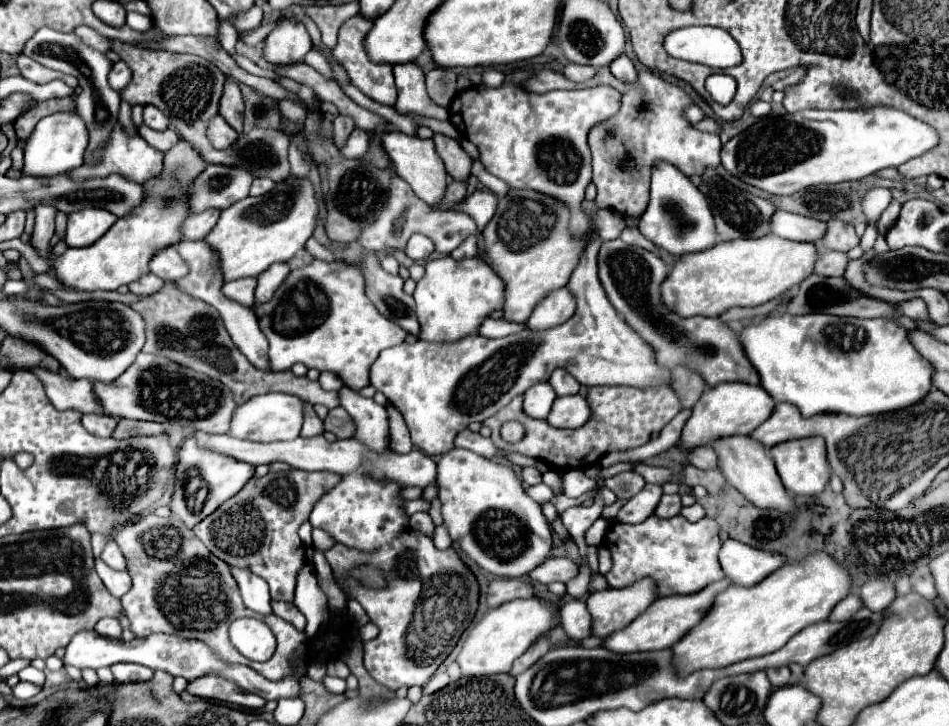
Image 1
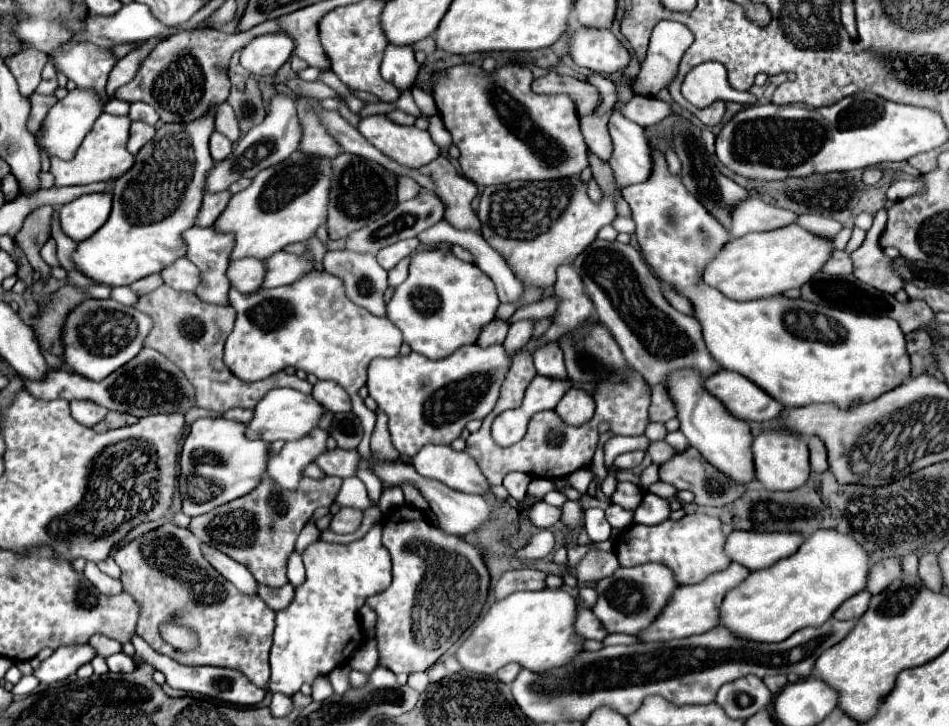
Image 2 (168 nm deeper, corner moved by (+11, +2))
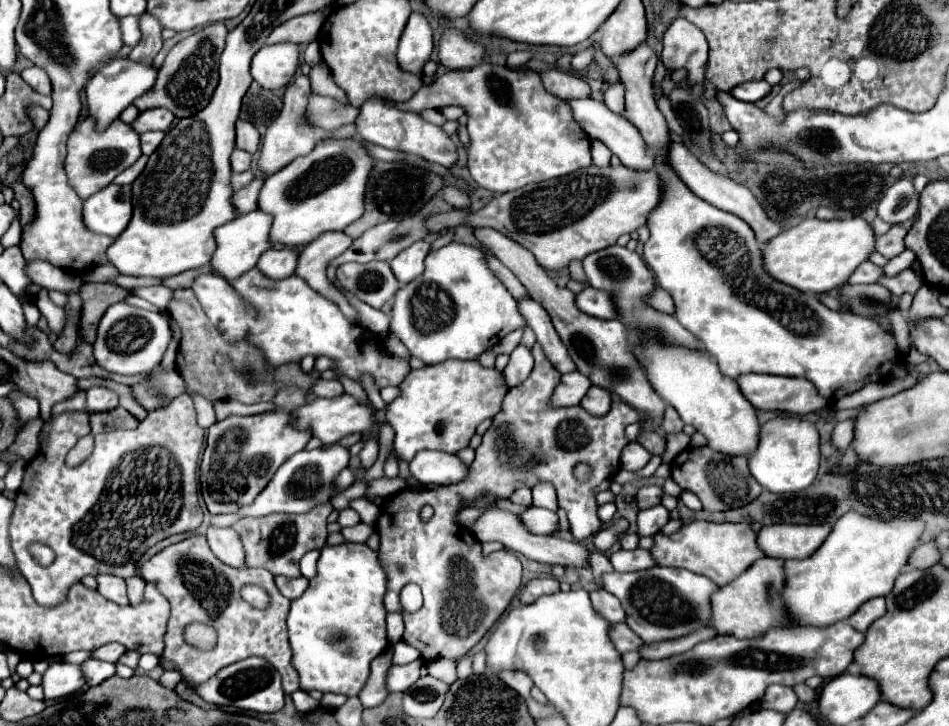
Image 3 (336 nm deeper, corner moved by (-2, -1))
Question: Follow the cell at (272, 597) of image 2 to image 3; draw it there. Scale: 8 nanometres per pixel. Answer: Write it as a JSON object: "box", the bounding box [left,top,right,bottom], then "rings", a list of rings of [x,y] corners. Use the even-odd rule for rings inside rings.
{"box":[276,576,308,600],"rings":[[[276,576],[276,586],[278,586],[278,590],[280,590],[288,600],[296,600],[296,598],[300,598],[300,596],[304,594],[304,590],[308,588],[308,580],[306,580],[304,576],[294,578],[294,580],[284,578],[284,576]]]}

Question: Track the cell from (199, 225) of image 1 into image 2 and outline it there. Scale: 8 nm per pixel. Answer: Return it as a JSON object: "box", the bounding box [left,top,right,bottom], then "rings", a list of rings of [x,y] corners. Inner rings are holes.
{"box":[195,191,231,227],"rings":[[[223,191],[223,193],[205,193],[203,197],[203,203],[201,203],[201,209],[199,209],[199,215],[195,219],[195,225],[197,227],[211,227],[215,223],[215,219],[223,213],[223,209],[227,207],[229,203],[229,197],[231,193],[229,191]]]}

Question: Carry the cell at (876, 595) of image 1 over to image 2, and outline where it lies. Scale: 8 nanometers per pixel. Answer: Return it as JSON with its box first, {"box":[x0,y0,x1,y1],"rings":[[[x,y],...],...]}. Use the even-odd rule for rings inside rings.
{"box":[867,559,901,595],"rings":[[[883,559],[871,567],[869,579],[867,579],[867,591],[871,595],[877,595],[879,591],[885,591],[889,583],[899,579],[899,575],[901,575],[899,561],[897,559]]]}

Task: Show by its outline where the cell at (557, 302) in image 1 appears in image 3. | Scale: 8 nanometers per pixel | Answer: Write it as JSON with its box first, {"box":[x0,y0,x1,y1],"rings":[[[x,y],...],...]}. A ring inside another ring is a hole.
{"box":[502,346,534,388],"rings":[[[518,346],[510,354],[510,362],[502,372],[504,380],[506,380],[506,386],[512,388],[512,386],[518,386],[520,382],[524,382],[524,378],[528,378],[528,374],[532,372],[532,364],[534,364],[534,358],[530,354],[530,348]]]}

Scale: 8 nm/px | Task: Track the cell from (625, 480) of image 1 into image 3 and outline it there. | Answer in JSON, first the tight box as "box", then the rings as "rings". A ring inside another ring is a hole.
{"box":[636,486,662,510],"rings":[[[642,486],[638,496],[636,496],[636,502],[638,502],[640,510],[658,506],[660,500],[662,500],[662,488],[660,486]]]}

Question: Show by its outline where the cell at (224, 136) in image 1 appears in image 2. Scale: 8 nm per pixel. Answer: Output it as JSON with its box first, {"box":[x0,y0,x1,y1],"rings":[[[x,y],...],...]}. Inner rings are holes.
{"box":[209,131,233,161],"rings":[[[213,131],[211,135],[211,141],[209,141],[209,149],[211,149],[211,157],[213,161],[223,161],[231,149],[233,149],[233,143],[219,131]]]}

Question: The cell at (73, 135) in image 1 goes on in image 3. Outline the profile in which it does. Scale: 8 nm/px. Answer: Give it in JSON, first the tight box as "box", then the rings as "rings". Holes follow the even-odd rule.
{"box":[86,58,158,130],"rings":[[[114,58],[102,70],[98,70],[86,86],[86,96],[88,96],[90,116],[96,118],[100,130],[104,130],[102,126],[108,126],[114,118],[118,118],[120,112],[126,106],[130,106],[138,96],[148,92],[156,82],[156,74],[158,74],[158,68],[154,64],[132,62],[130,58]]]}

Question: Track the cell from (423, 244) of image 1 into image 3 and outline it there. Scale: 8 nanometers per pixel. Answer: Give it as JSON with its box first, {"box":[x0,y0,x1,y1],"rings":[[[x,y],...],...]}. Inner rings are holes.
{"box":[390,240,430,284],"rings":[[[418,240],[406,250],[402,250],[396,258],[390,260],[390,268],[400,284],[408,284],[424,272],[424,258],[430,252],[428,240]]]}

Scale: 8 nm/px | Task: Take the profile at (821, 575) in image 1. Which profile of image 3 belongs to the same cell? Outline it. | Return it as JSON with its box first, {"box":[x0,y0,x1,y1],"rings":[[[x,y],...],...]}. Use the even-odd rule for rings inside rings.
{"box":[784,510,924,626],"rings":[[[852,510],[844,514],[844,518],[836,520],[830,536],[810,558],[786,560],[784,602],[788,606],[792,622],[796,622],[796,626],[830,626],[852,616],[852,612],[858,610],[858,606],[862,606],[866,600],[886,596],[892,590],[894,580],[904,572],[912,550],[920,542],[922,530],[924,524],[920,520],[894,518],[892,522],[884,522],[878,518],[864,518],[864,514],[856,514]]]}

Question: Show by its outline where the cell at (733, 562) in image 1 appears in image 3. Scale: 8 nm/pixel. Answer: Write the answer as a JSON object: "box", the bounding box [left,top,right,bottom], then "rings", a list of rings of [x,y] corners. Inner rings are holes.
{"box":[758,526,832,558],"rings":[[[764,526],[758,534],[758,546],[772,558],[808,558],[816,552],[832,526]]]}

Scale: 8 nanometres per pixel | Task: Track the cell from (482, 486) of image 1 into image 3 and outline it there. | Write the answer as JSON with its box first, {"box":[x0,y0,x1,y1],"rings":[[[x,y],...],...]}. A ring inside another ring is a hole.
{"box":[410,450,468,486],"rings":[[[420,450],[410,460],[410,474],[426,486],[450,486],[464,480],[468,466],[458,456],[436,450]]]}

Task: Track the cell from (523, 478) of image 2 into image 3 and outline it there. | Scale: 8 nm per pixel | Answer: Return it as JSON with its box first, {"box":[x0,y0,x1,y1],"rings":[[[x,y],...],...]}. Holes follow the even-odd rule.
{"box":[510,488,532,506],"rings":[[[518,488],[518,490],[510,496],[510,502],[520,504],[520,506],[532,506],[532,492],[530,492],[530,488]]]}

